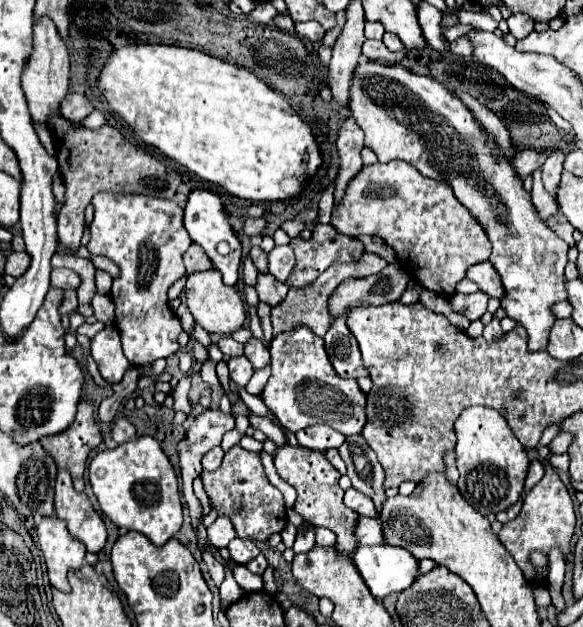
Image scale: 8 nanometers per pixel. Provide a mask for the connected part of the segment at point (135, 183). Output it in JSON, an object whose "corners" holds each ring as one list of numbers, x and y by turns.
{"corners":[[55,114,47,120,49,130,55,138,59,172,65,182,65,202,59,212,57,230,63,246,75,250,81,242,83,224,85,224,85,208,91,198,99,192,111,194,147,194,155,198,173,198,177,186,181,184,181,176,167,168,163,162,149,156,145,150,129,144,119,130,113,126,103,126,97,130,87,130,83,126,75,126,61,114]]}

